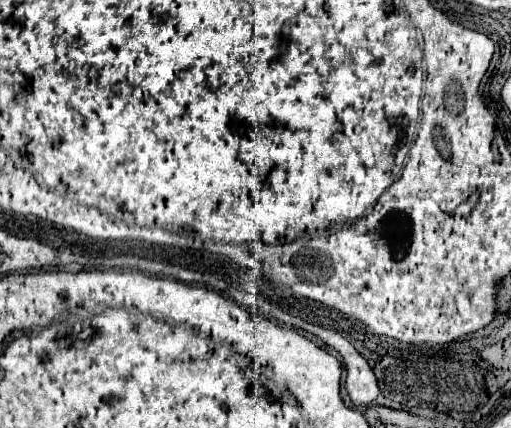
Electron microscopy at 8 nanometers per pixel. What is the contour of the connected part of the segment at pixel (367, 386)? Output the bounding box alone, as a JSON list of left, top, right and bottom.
[291,317,379,407]

